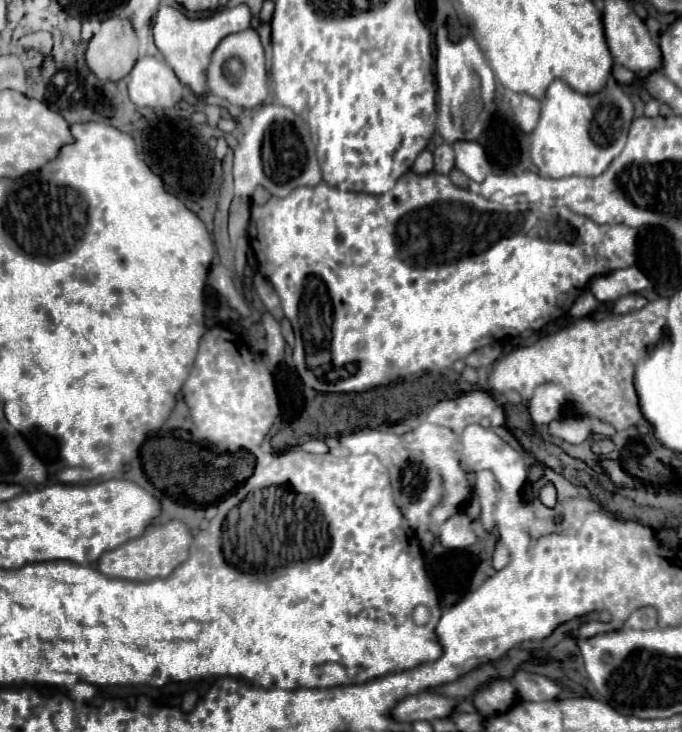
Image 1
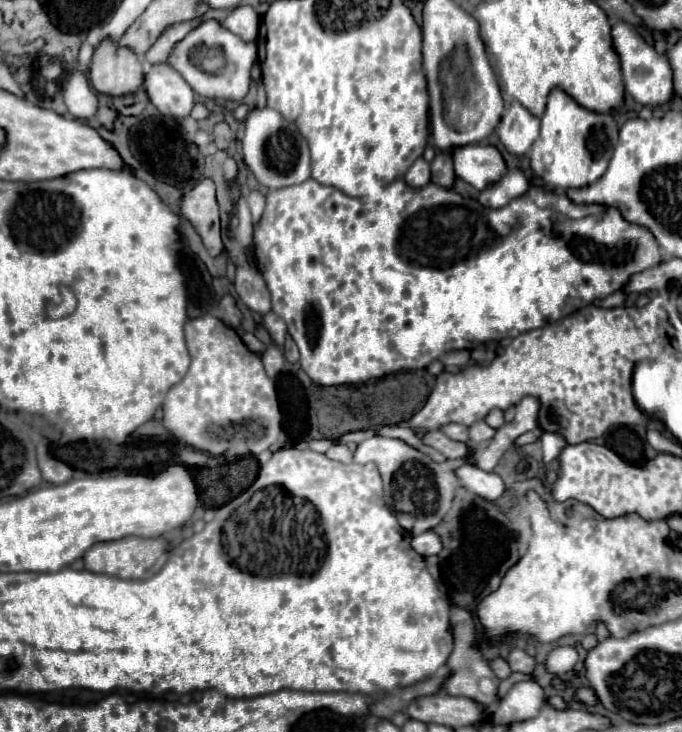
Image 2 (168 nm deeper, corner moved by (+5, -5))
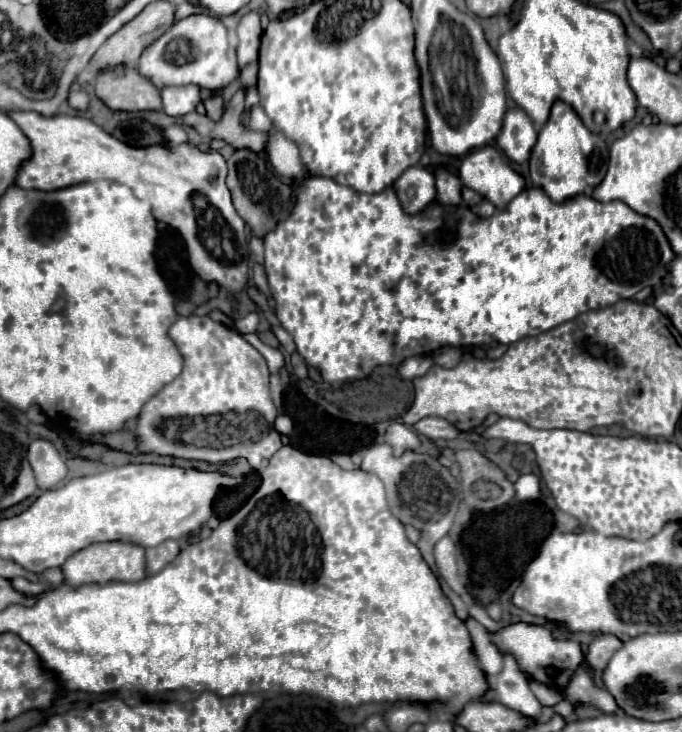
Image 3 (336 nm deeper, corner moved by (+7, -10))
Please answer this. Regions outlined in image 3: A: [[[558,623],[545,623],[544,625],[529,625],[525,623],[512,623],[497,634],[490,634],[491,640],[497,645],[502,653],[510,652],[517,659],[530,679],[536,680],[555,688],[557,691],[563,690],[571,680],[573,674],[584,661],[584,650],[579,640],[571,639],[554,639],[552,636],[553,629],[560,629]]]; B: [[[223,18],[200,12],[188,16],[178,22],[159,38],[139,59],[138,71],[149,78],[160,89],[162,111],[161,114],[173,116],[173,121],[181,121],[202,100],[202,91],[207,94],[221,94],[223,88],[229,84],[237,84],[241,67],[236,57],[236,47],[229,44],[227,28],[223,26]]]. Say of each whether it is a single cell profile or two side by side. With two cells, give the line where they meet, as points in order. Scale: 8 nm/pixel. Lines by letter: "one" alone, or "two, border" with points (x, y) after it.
A: one
B: two, border (159, 88), (164, 85), (193, 83), (201, 91)

